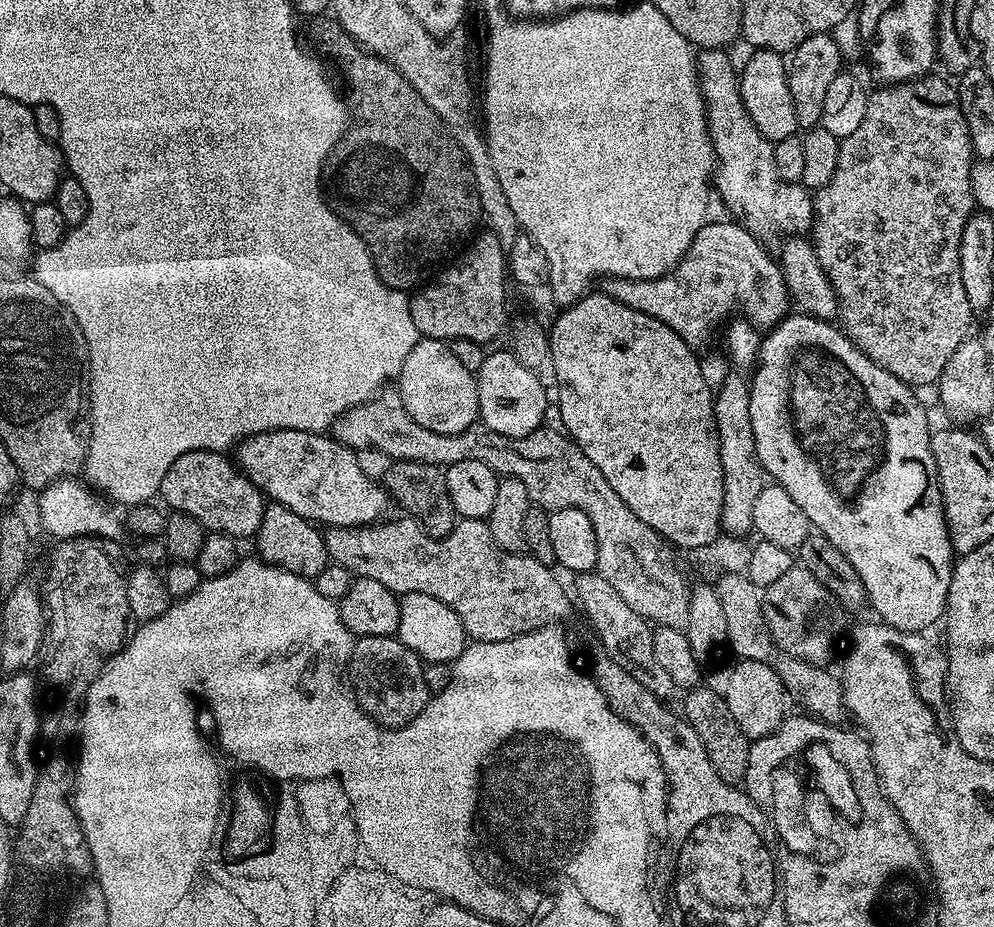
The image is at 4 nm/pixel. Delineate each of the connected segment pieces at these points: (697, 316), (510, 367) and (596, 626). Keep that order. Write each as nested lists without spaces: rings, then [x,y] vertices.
[[[731,222],[732,224],[712,223],[704,223],[702,230],[698,230],[690,250],[686,250],[683,260],[664,276],[653,280],[608,278],[603,281],[604,285],[602,284],[604,295],[614,298],[634,310],[658,318],[663,324],[670,326],[670,330],[674,330],[674,334],[683,338],[688,347],[693,350],[700,350],[700,347],[711,338],[712,331],[720,323],[723,325],[733,315],[731,312],[735,310],[736,304],[740,307],[739,315],[756,328],[767,330],[780,323],[785,316],[789,315],[790,297],[779,263],[773,257],[772,260],[768,257],[768,252],[764,249],[767,247],[756,237],[751,236],[744,229],[743,224],[739,222]]]
[[[510,350],[504,352],[489,351],[482,362],[482,370],[475,374],[478,386],[479,423],[494,434],[502,434],[506,438],[526,438],[526,434],[536,432],[545,423],[544,411],[550,408],[541,377],[533,369],[522,366],[518,358]]]
[[[595,570],[582,572],[575,577],[575,580],[575,603],[576,600],[580,603],[585,618],[592,623],[592,628],[596,631],[601,646],[604,647],[603,655],[609,656],[614,663],[622,666],[622,670],[638,678],[638,682],[642,682],[642,686],[646,686],[646,690],[650,690],[655,696],[668,698],[668,695],[674,692],[674,685],[670,682],[670,674],[666,674],[666,670],[658,666],[658,658],[654,658],[653,625],[634,610],[630,610],[630,606],[626,606],[618,590],[614,590],[614,586],[610,586],[610,582],[606,582],[606,578],[602,578],[599,572]]]

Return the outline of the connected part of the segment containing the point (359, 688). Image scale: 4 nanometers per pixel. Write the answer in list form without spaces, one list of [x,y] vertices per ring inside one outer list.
[[[362,636],[353,643],[347,677],[360,709],[382,728],[405,728],[428,704],[430,691],[420,657],[396,636]]]

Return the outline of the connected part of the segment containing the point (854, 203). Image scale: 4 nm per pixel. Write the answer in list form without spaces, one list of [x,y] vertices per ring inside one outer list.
[[[937,74],[922,76],[918,80],[905,80],[902,84],[888,84],[880,86],[877,92],[873,91],[868,97],[866,114],[858,125],[854,134],[843,137],[840,140],[838,150],[838,166],[834,176],[826,186],[822,186],[815,193],[812,202],[814,219],[810,239],[818,254],[818,262],[822,262],[822,270],[826,270],[826,278],[830,278],[830,286],[840,303],[838,313],[842,331],[860,351],[865,352],[870,359],[882,370],[894,374],[903,384],[917,386],[916,384],[935,385],[939,381],[946,362],[958,350],[958,346],[970,335],[968,327],[972,324],[974,311],[970,301],[966,298],[965,287],[962,286],[961,267],[959,265],[959,247],[961,245],[962,230],[966,222],[977,207],[976,199],[972,193],[972,165],[974,153],[970,134],[966,126],[966,118],[960,109],[960,103],[956,97],[955,87],[947,84]]]

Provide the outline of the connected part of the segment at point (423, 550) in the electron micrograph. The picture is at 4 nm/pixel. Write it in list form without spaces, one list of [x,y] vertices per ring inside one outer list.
[[[402,518],[397,524],[377,523],[375,526],[365,526],[363,528],[328,528],[323,533],[326,542],[326,550],[329,557],[335,563],[342,565],[346,570],[352,572],[353,577],[361,576],[362,578],[374,578],[374,582],[382,582],[382,586],[386,586],[392,592],[403,594],[406,592],[417,592],[418,594],[430,594],[430,598],[438,598],[442,602],[446,602],[446,606],[450,606],[450,610],[454,610],[454,614],[458,614],[458,618],[462,618],[462,626],[464,631],[468,633],[473,641],[485,640],[486,642],[502,642],[509,640],[515,636],[521,636],[527,632],[534,632],[538,628],[551,625],[553,622],[560,622],[560,619],[568,612],[568,600],[570,604],[570,596],[564,593],[564,588],[560,585],[560,580],[555,576],[553,569],[542,562],[538,561],[531,554],[512,554],[505,552],[496,544],[484,520],[466,520],[457,519],[451,533],[440,539],[436,539],[420,527],[416,520],[411,518]]]

